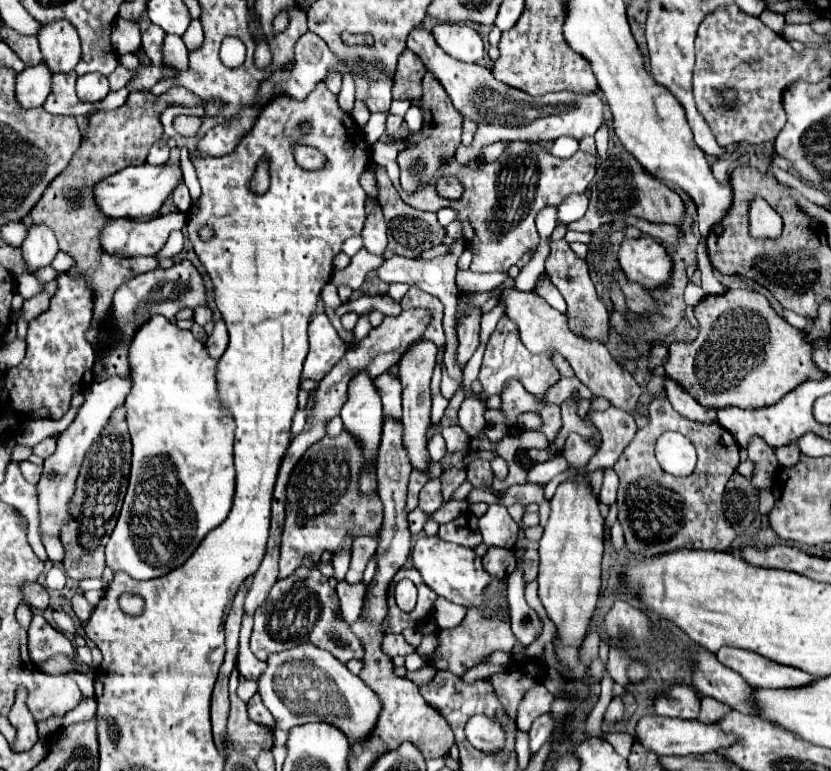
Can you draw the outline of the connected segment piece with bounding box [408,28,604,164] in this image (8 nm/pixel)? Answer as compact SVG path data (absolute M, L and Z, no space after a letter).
M414 28L408 36L408 48L420 56L424 66L440 80L444 90L448 92L452 104L460 110L464 118L470 118L478 124L478 132L470 146L458 146L456 158L460 164L478 158L482 146L504 140L530 140L530 142L548 142L560 136L574 136L580 140L582 136L594 136L596 130L604 122L604 102L600 94L570 94L570 92L552 92L544 96L530 96L522 90L510 88L498 82L492 72L480 64L458 62L448 56L424 28Z

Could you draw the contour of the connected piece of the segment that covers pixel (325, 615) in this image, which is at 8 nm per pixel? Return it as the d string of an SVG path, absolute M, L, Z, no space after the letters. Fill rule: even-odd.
M304 562L302 566L310 568L308 576L300 578L298 574L290 574L288 578L278 580L272 586L272 592L268 594L266 602L256 610L254 628L250 636L250 650L258 660L266 660L268 654L272 652L290 650L294 646L310 642L322 650L328 650L344 664L352 658L362 658L364 650L360 638L350 630L350 626L344 620L334 618L334 610L340 610L336 590L330 588L328 578L314 568L314 562ZM328 632L338 632L338 636L346 642L346 646L338 646L336 642L332 642Z

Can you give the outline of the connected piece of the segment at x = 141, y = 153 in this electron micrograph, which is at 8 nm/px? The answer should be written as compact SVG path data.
M174 86L158 98L150 92L132 92L124 106L104 114L94 112L90 116L86 134L82 138L82 146L72 156L66 170L60 172L50 182L50 186L46 188L46 192L30 212L32 222L48 226L56 234L60 250L70 254L76 260L76 268L70 270L68 274L70 276L82 274L88 286L94 290L94 318L98 320L106 316L118 286L122 286L126 280L138 274L154 270L154 266L158 266L158 260L146 258L146 256L118 258L102 250L102 244L98 242L98 238L100 238L102 226L106 226L108 222L108 216L102 214L98 206L94 206L94 182L100 182L102 178L116 174L126 166L144 164L150 146L162 136L162 126L158 122L160 110L169 105L193 107L196 102L198 100L194 98L194 94L184 90L183 86Z

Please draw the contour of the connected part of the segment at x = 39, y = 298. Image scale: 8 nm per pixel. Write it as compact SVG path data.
M52 280L52 282L46 282L44 284L44 288L36 294L36 296L32 296L30 300L26 300L24 302L24 308L20 310L20 314L18 314L18 320L34 320L36 316L40 316L42 312L46 312L48 310L48 306L50 306L50 298L54 296L54 290L58 288L58 282L56 280Z

